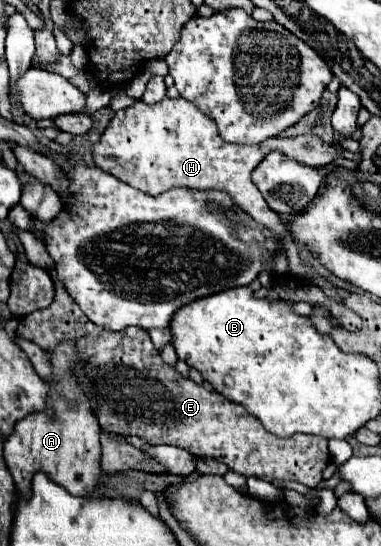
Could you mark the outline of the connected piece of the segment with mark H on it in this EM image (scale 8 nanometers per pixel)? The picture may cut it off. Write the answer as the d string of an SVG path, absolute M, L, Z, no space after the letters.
M163 98L159 104L145 104L145 102L137 102L135 106L131 108L125 108L125 110L119 110L107 130L103 132L101 140L93 146L93 158L95 158L95 164L99 168L103 168L105 172L111 172L113 176L117 176L119 180L135 186L137 190L143 190L151 196L159 196L171 188L193 188L199 190L223 190L227 192L237 204L241 204L241 208L259 224L263 226L269 226L269 229L276 232L281 237L283 243L293 243L285 238L290 238L289 233L283 224L281 224L281 218L279 215L271 210L267 206L267 202L263 200L263 196L257 192L253 180L251 180L251 172L259 166L259 162L263 160L263 156L267 156L269 152L283 152L285 156L291 159L297 160L309 166L318 167L323 166L338 158L349 160L361 160L361 156L357 154L351 154L347 150L338 151L335 146L325 146L317 136L313 134L303 134L303 136L295 136L295 138L267 138L259 144L229 144L225 142L221 136L219 136L219 130L217 130L217 124L205 116L199 108L195 108L191 102L183 100L183 98Z

